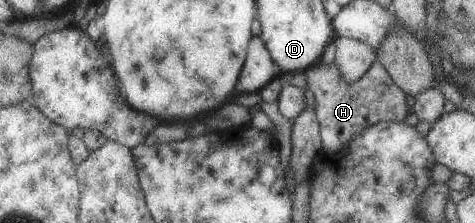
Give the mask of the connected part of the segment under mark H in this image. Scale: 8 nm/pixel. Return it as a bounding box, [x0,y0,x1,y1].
[303,60,409,153]

